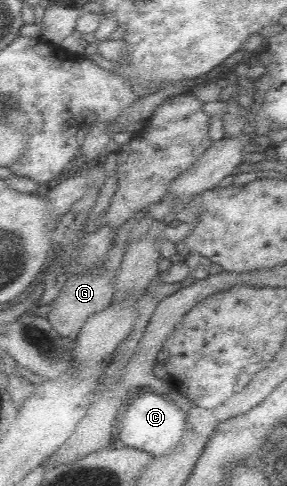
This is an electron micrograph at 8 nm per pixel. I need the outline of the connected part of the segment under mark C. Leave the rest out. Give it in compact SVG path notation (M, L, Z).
M143 389L135 401L120 411L119 415L119 443L158 456L171 451L185 433L185 412L178 408L175 401L168 397Z

